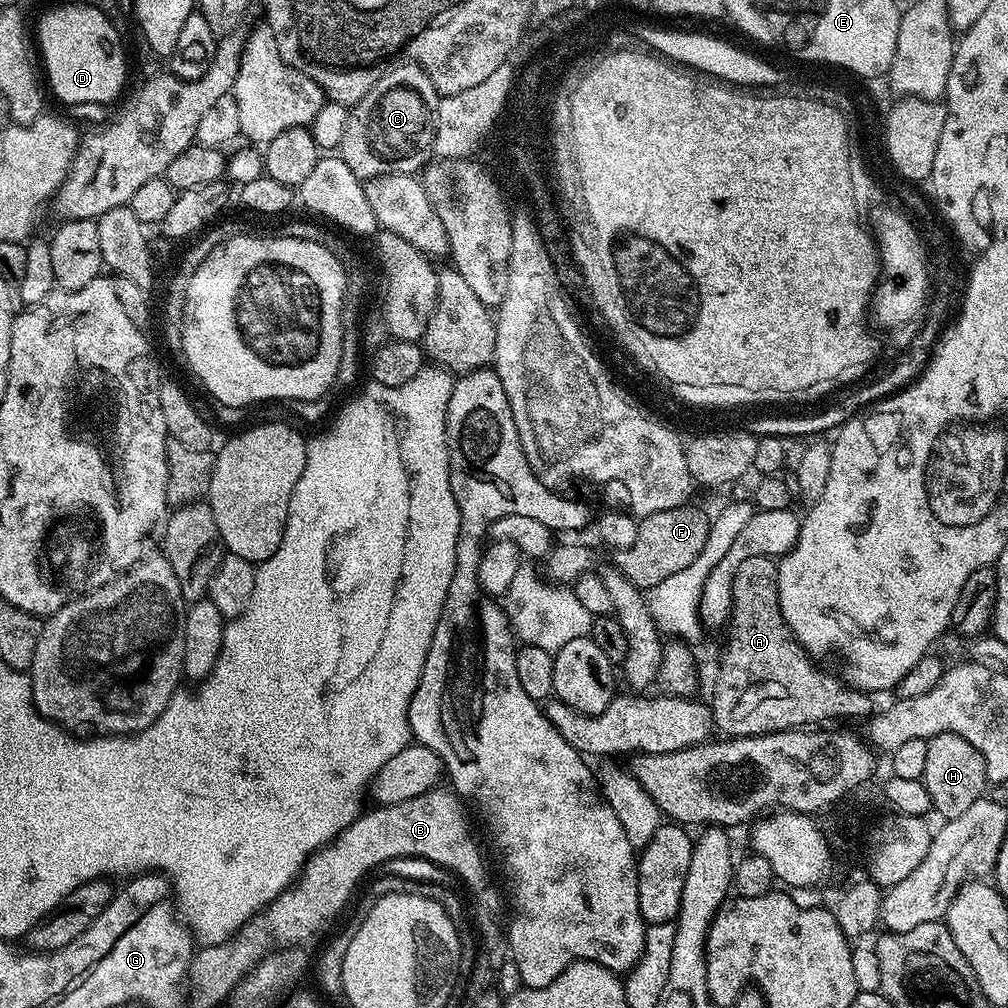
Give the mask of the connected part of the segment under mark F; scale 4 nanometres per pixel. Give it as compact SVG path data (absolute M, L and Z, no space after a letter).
M685 506L674 510L662 510L658 514L643 517L637 526L637 540L632 546L615 553L615 567L621 574L634 582L642 590L658 586L658 582L678 574L698 554L702 554L702 546L706 546L708 537L709 513L704 513L700 508Z

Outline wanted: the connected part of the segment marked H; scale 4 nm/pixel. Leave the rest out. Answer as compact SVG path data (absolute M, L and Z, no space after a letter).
M938 732L928 739L926 746L926 770L922 770L922 780L926 786L926 794L930 794L932 812L944 820L958 818L958 814L974 806L985 795L990 781L986 774L986 762L966 738L958 738L958 734Z

